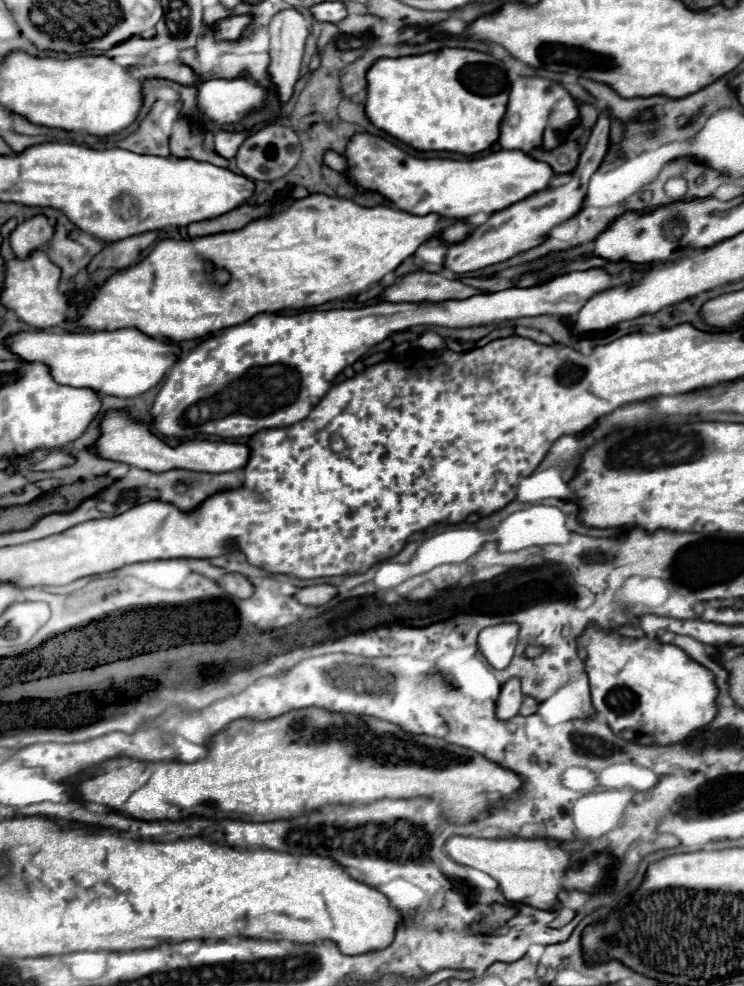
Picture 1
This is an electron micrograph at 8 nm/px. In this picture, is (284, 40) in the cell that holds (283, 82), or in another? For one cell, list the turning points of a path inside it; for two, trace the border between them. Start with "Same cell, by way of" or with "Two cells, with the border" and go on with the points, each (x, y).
Same cell, by way of (284, 61)

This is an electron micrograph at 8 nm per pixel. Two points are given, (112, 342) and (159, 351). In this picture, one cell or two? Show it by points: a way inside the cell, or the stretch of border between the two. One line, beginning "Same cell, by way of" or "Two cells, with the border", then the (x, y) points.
Same cell, by way of (136, 346)

